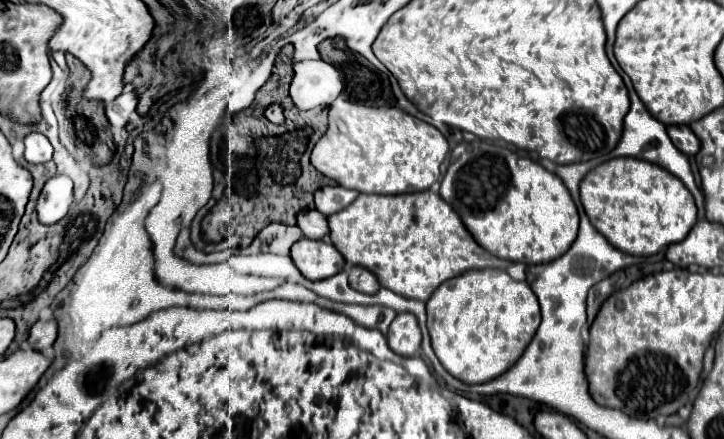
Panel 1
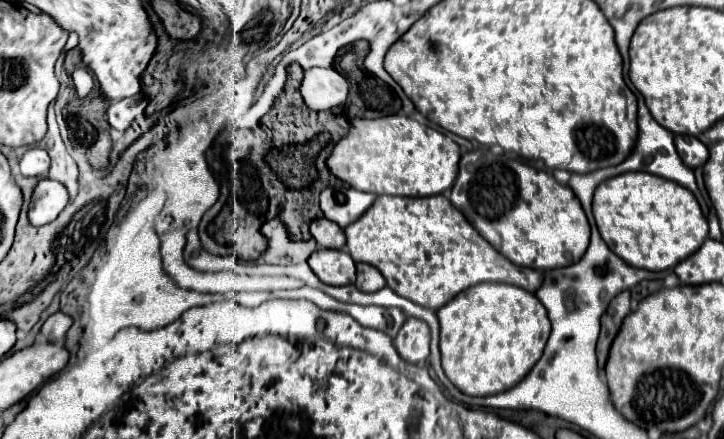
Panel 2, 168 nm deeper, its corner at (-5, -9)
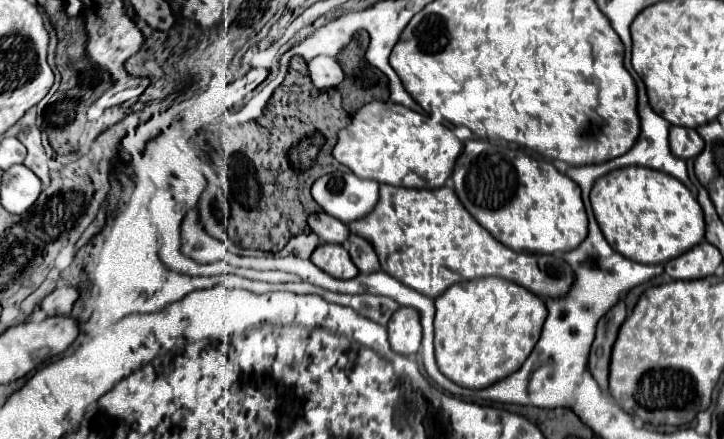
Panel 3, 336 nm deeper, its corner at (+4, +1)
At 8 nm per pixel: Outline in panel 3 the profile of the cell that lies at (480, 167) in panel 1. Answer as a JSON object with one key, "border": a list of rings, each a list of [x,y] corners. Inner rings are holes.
{"border":[[[467,140],[463,144],[463,152],[457,158],[453,170],[453,190],[465,210],[501,244],[515,252],[529,254],[555,254],[569,252],[579,246],[587,236],[587,214],[581,200],[579,186],[565,174],[561,174],[551,162],[535,160],[523,154],[521,150],[501,148],[499,144],[491,144],[487,140]]]}

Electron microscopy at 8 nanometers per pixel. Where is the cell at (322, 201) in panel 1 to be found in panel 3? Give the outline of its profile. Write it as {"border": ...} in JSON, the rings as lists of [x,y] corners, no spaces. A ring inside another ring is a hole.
{"border":[[[353,172],[321,176],[313,182],[315,202],[341,222],[353,222],[373,210],[379,198],[379,182],[361,180]]]}

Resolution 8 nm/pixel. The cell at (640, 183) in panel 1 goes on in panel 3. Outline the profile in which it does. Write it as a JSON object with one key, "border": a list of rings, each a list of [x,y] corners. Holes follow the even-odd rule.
{"border":[[[627,166],[595,180],[591,208],[597,224],[613,250],[641,264],[663,264],[703,242],[703,210],[693,194],[677,178],[659,170]]]}

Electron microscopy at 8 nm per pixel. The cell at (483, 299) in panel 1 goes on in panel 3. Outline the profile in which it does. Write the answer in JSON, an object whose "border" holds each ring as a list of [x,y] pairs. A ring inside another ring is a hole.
{"border":[[[497,276],[465,280],[465,282],[453,284],[435,300],[435,308],[437,308],[437,314],[435,314],[437,366],[449,380],[453,380],[455,384],[461,384],[465,388],[487,388],[489,384],[495,384],[497,380],[519,370],[521,364],[531,354],[533,346],[537,344],[541,326],[547,316],[545,302],[537,294],[533,294],[531,290],[527,290],[511,280],[497,278]]]}

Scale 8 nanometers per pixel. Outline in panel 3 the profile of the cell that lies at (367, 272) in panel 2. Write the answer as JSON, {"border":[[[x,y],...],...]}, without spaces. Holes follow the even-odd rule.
{"border":[[[349,236],[349,254],[351,254],[353,264],[359,268],[359,272],[371,274],[371,272],[379,270],[377,254],[371,248],[371,244],[367,244],[367,240],[363,240],[359,236]]]}

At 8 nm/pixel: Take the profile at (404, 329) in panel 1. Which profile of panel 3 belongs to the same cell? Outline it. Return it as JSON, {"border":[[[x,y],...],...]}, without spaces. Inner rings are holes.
{"border":[[[401,306],[389,320],[389,344],[393,352],[403,356],[417,354],[421,346],[421,322],[419,312]]]}

